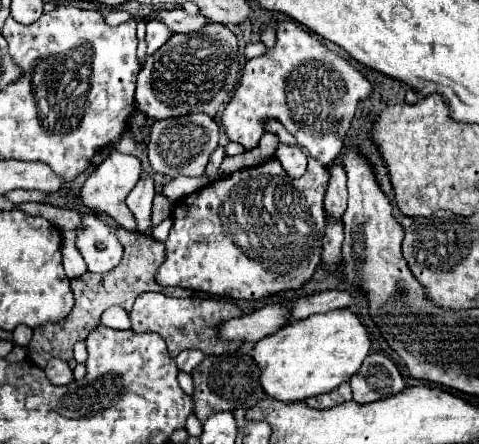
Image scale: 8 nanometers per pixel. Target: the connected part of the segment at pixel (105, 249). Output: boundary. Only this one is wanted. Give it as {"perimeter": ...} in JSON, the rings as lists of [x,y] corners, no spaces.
{"perimeter":[[[88,214],[82,220],[82,226],[76,230],[78,230],[76,246],[86,260],[88,272],[106,274],[120,264],[122,246],[114,230],[102,224],[98,218],[94,218],[94,214]]]}

